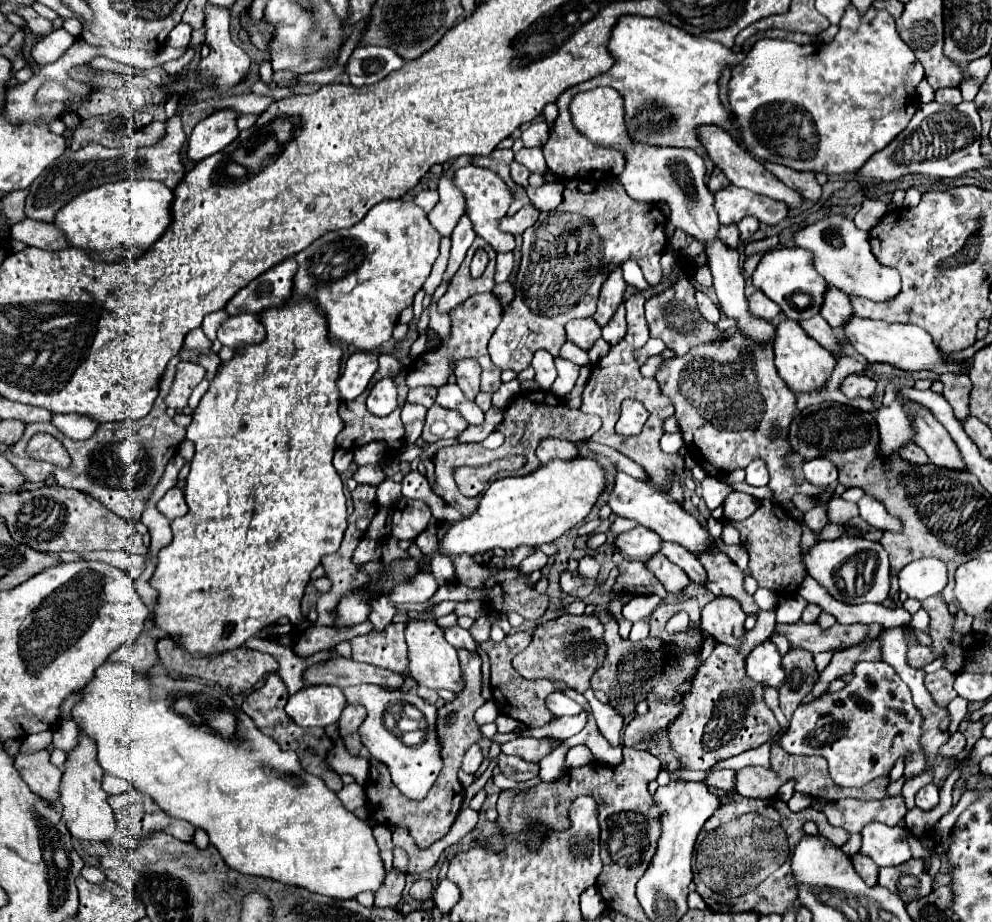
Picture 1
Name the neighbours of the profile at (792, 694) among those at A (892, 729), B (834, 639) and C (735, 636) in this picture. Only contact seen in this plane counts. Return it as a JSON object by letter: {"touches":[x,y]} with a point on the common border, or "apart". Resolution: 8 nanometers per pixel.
{"A":{"touches":[794,711]},"B":{"touches":[803,649]},"C":"apart"}

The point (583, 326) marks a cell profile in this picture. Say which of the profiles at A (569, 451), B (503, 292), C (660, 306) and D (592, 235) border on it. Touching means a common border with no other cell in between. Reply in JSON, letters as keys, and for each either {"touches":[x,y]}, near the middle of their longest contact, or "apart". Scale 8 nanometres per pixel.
{"A":"apart","B":"apart","C":"apart","D":{"touches":[570,321]}}

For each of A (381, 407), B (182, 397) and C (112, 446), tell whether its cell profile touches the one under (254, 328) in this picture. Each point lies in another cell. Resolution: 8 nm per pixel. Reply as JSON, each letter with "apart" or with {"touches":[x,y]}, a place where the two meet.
{"A":"apart","B":"apart","C":"apart"}

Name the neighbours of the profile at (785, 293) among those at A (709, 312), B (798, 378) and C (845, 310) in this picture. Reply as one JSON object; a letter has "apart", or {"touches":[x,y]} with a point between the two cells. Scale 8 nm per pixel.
{"A":"apart","B":{"touches":[791,318]},"C":{"touches":[822,299]}}

